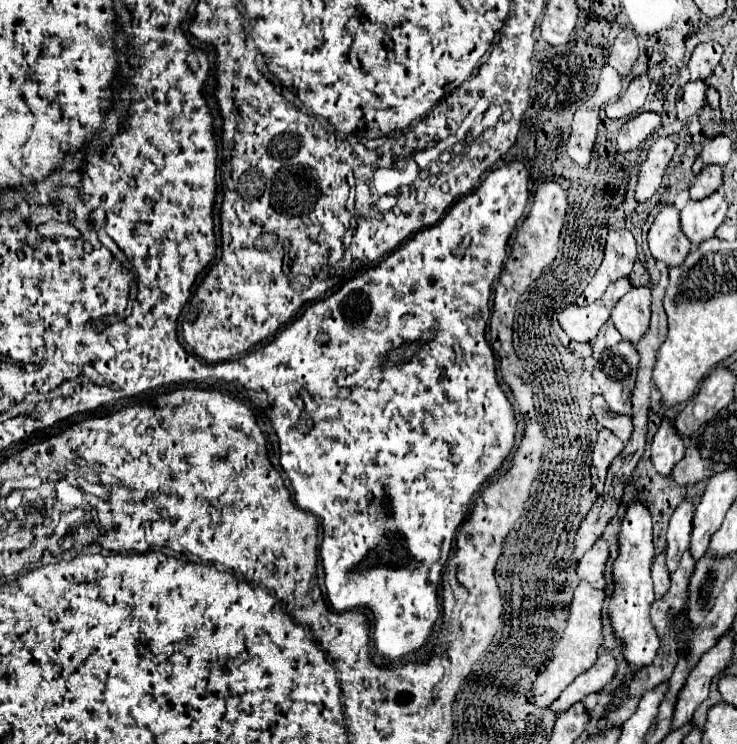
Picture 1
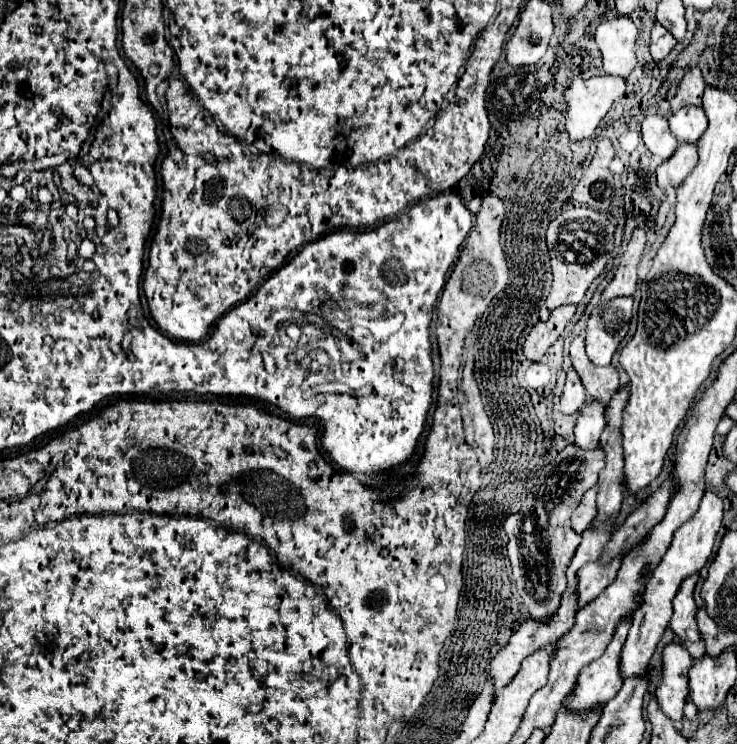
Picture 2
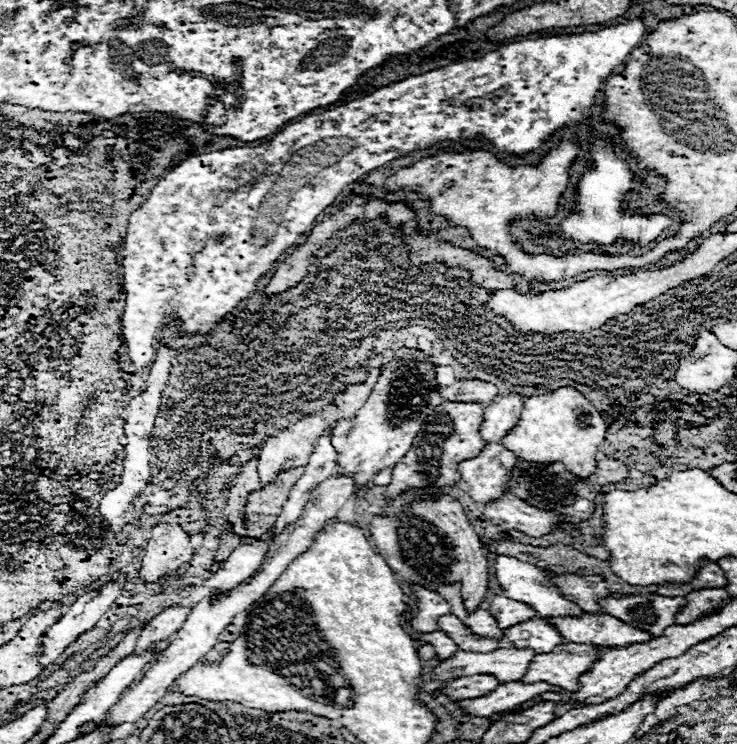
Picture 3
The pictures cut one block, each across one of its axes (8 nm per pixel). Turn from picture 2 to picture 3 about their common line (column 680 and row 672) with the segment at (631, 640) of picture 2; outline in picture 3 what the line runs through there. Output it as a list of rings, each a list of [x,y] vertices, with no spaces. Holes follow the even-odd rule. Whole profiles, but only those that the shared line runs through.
[[[562,644],[548,654],[536,654],[528,664],[528,674],[520,678],[524,684],[548,682],[564,690],[578,688],[578,676],[584,674],[596,660],[600,652],[594,646],[584,644]]]

